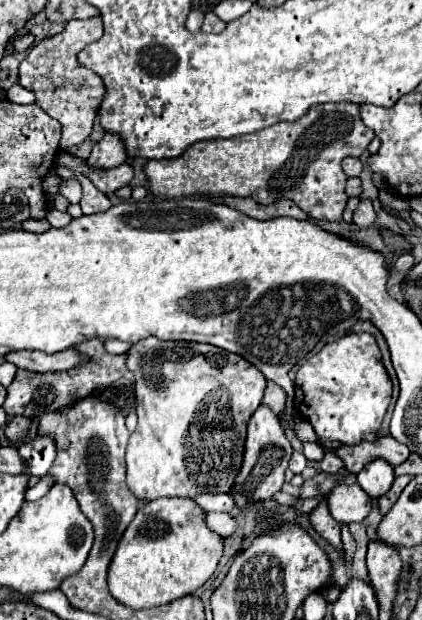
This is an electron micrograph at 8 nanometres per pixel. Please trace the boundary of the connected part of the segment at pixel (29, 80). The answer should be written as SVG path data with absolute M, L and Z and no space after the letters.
M94 16L90 20L70 20L64 32L34 44L32 52L20 64L20 84L28 88L30 92L34 92L36 104L48 116L56 118L62 124L62 140L60 140L62 150L78 146L90 136L94 118L102 104L102 98L106 92L102 78L94 74L92 70L80 68L76 60L76 54L90 42L98 40L102 32L104 28L102 28L100 16Z

